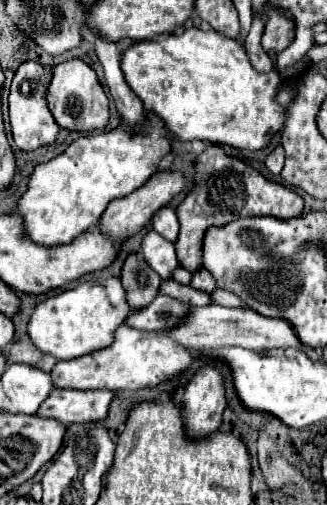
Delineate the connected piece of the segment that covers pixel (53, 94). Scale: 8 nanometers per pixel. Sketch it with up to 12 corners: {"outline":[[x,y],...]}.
{"outline":[[83,60],[55,66],[47,90],[65,130],[103,130],[109,100]]}

